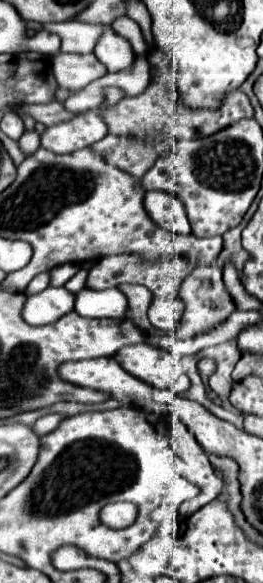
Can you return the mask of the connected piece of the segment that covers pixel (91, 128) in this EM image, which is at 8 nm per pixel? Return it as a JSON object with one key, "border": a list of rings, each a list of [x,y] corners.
{"border":[[[89,110],[75,116],[71,122],[51,126],[41,134],[41,146],[55,154],[69,154],[81,148],[89,148],[107,136],[107,126],[99,118],[99,110]]]}

